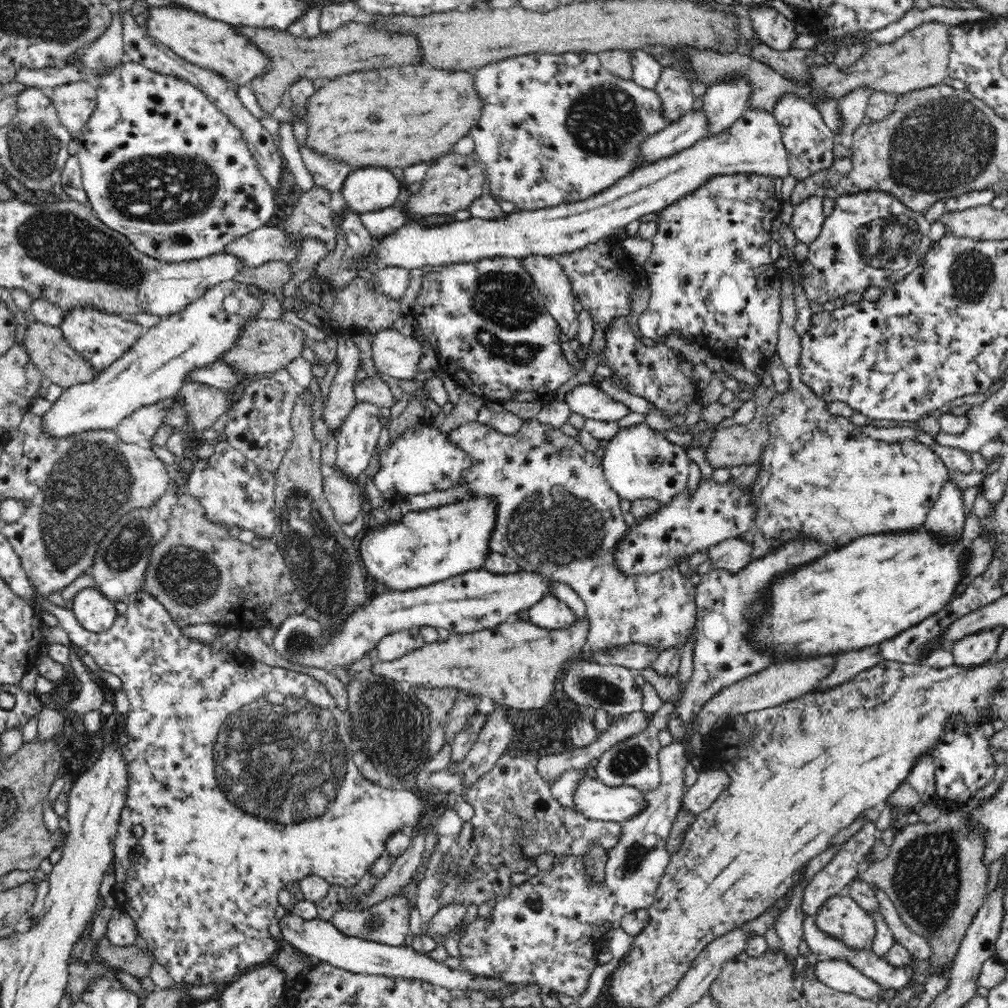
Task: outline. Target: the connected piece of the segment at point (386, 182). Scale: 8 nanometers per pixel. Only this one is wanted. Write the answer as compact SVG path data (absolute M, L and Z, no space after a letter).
M384 167L352 169L342 188L348 210L362 214L397 204L400 182Z

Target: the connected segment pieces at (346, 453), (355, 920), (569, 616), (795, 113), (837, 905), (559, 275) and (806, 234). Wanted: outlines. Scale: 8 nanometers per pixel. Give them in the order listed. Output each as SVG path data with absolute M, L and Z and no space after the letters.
M364 401L358 402L334 434L338 457L335 468L355 481L370 464L382 432L380 408Z
M390 896L386 900L374 904L374 906L368 906L368 908L356 911L340 909L332 917L331 923L345 936L352 936L353 938L360 938L377 944L402 947L406 938L411 935L408 927L411 909L408 907L406 897Z
M548 595L539 601L528 611L528 618L536 626L548 630L558 630L574 624L577 616L559 598Z
M782 92L770 112L778 121L782 140L789 154L790 174L794 178L801 181L808 178L808 176L812 176L818 170L827 170L832 166L834 161L832 150L835 136L823 121L816 106L797 94Z
M833 896L825 900L815 916L822 932L852 949L870 949L875 936L874 920L850 896Z
M527 256L521 259L524 268L532 275L545 307L557 321L561 332L571 340L578 340L579 314L574 309L570 279L557 258Z
M819 193L801 201L794 207L791 229L797 242L812 244L820 234L824 216L823 196Z

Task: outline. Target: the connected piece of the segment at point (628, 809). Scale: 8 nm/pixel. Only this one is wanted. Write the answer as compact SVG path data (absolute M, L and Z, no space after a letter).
M587 775L574 788L574 811L587 820L622 823L646 809L645 794L630 786L611 787Z

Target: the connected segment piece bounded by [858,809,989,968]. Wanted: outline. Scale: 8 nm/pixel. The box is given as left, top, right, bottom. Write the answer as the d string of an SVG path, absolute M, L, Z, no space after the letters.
M944 810L938 820L931 823L906 824L894 836L889 853L882 861L872 863L861 870L858 876L870 886L882 888L892 900L900 918L914 934L924 937L934 951L928 964L938 968L950 966L966 935L967 928L982 906L984 892L989 880L989 869L983 866L982 854L985 840L981 832L969 830L967 814L961 811Z

